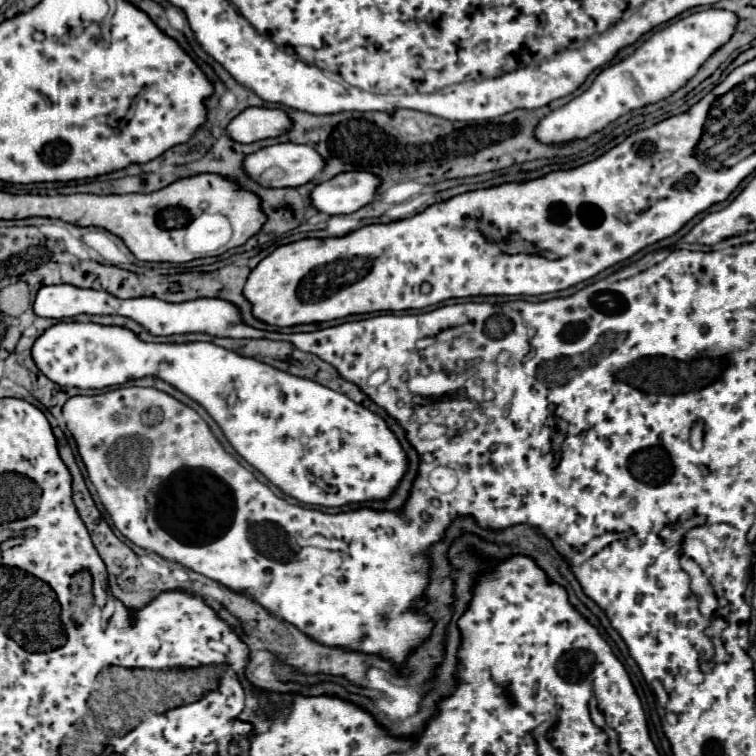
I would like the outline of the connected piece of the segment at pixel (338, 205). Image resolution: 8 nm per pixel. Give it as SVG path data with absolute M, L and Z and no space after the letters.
M350 171L316 185L310 193L310 203L324 215L348 215L368 205L378 189L376 175L366 171Z

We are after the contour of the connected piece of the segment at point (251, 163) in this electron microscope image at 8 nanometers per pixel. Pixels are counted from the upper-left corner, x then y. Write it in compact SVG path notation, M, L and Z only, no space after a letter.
M280 143L264 147L252 155L244 157L244 171L246 175L262 187L282 189L282 187L300 187L306 181L312 181L314 175L322 171L322 157L310 145L294 145L294 143Z

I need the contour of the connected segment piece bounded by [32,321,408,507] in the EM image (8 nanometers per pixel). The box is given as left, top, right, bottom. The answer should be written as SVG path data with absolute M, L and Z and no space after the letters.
M56 323L46 329L32 347L32 357L56 385L102 389L122 385L146 375L160 377L190 399L198 401L218 423L230 445L239 455L288 497L306 505L342 507L348 503L386 501L408 471L408 455L386 421L370 409L354 403L346 395L326 389L316 381L290 377L280 369L270 369L260 361L250 361L234 351L214 343L144 343L122 327L104 327L96 323Z

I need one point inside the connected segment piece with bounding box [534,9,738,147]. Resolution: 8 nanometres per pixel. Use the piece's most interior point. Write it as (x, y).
(672, 56)

